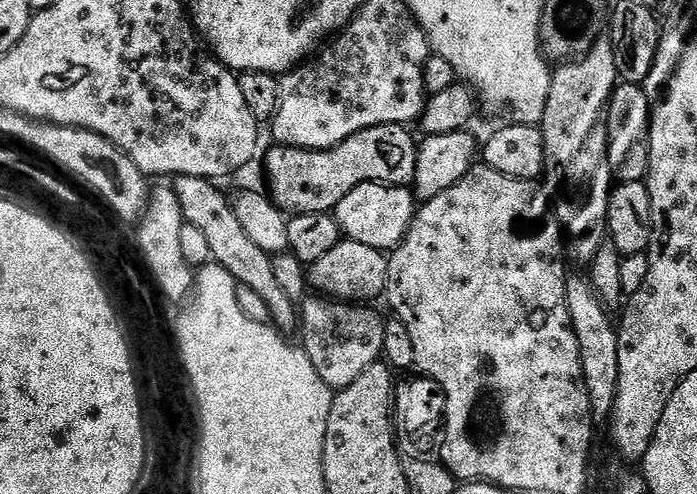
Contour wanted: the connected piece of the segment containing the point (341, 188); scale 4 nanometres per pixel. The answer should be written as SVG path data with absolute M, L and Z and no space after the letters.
M387 124L386 126L374 126L370 130L362 130L358 134L354 134L350 138L346 138L346 142L342 142L338 146L334 146L327 152L326 150L302 150L301 148L286 148L283 146L272 146L268 152L268 157L264 160L264 172L268 175L267 191L272 197L272 203L277 204L285 214L297 216L298 214L318 214L319 212L332 212L338 206L338 202L342 202L342 198L346 198L346 194L350 194L350 190L354 190L354 186L362 186L363 184L394 184L398 188L408 188L411 185L416 167L418 166L418 147L417 137L412 137L407 127L402 124Z

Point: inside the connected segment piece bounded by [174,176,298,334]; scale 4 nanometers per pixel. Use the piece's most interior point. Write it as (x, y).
(203, 205)

